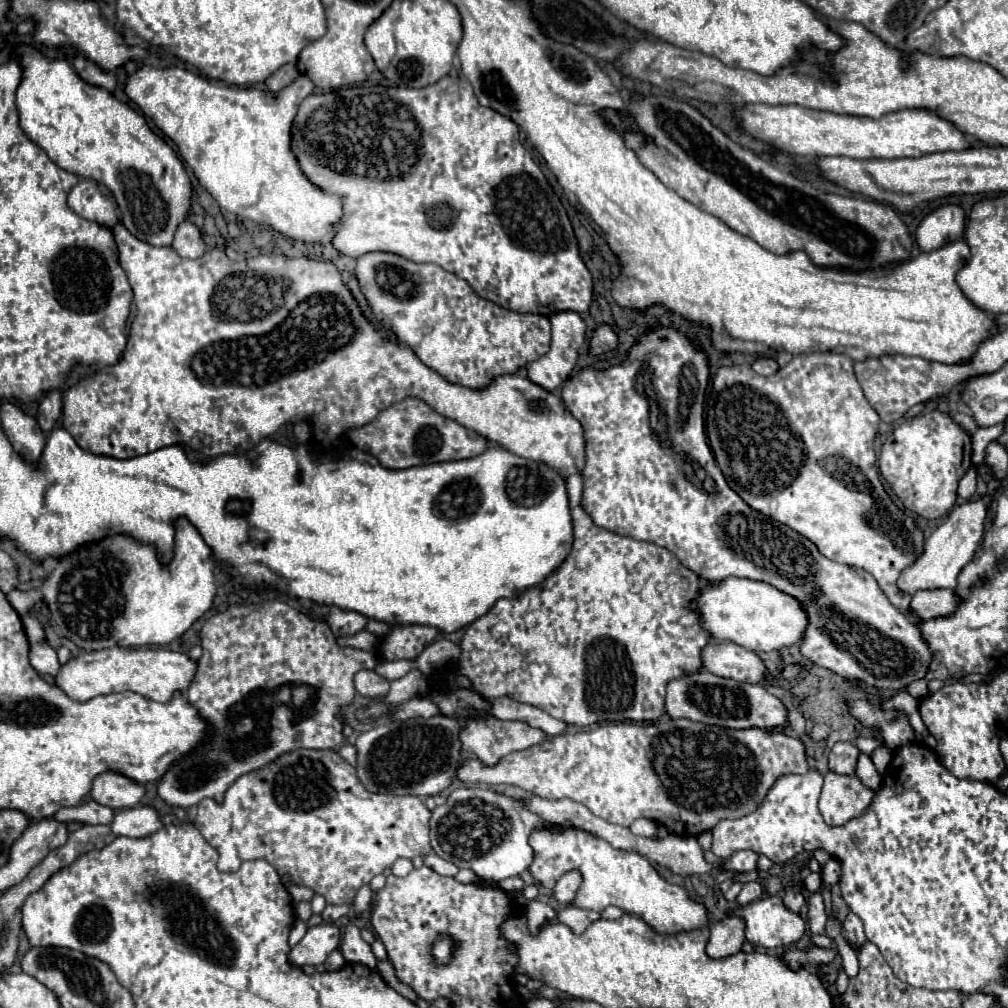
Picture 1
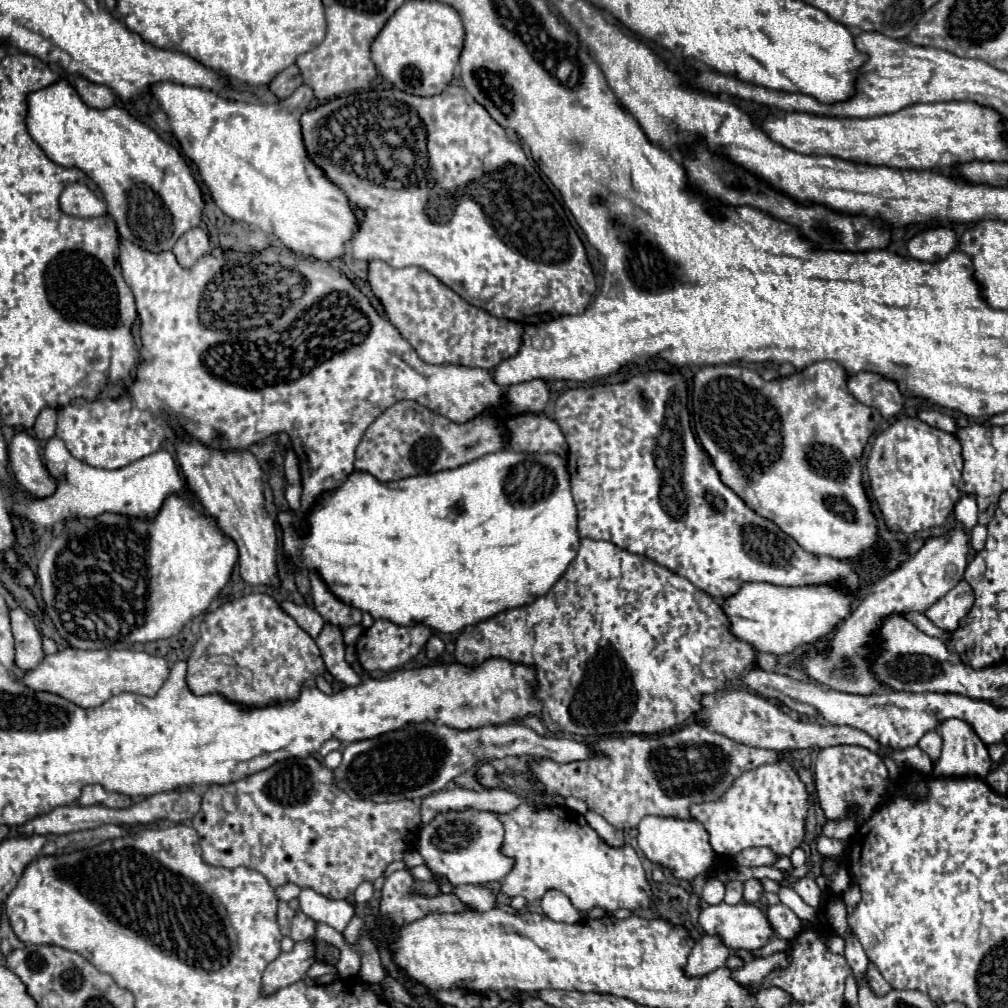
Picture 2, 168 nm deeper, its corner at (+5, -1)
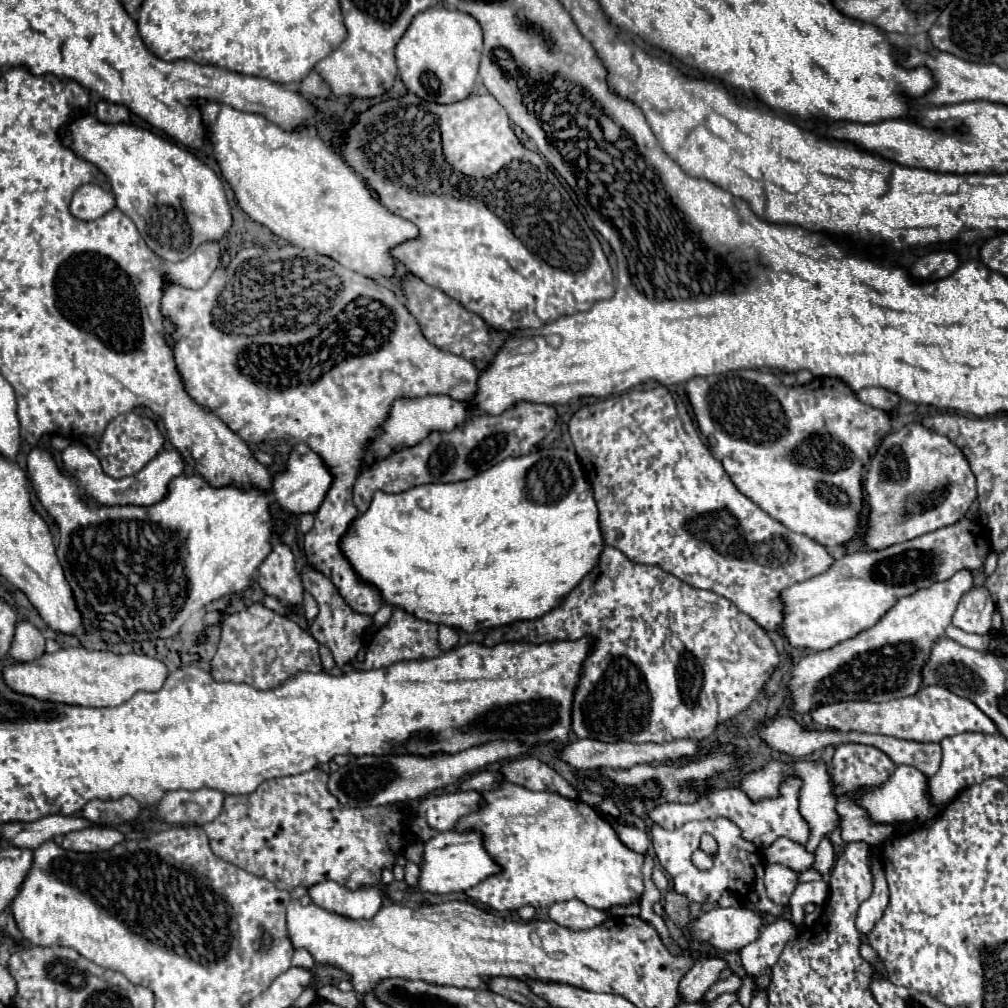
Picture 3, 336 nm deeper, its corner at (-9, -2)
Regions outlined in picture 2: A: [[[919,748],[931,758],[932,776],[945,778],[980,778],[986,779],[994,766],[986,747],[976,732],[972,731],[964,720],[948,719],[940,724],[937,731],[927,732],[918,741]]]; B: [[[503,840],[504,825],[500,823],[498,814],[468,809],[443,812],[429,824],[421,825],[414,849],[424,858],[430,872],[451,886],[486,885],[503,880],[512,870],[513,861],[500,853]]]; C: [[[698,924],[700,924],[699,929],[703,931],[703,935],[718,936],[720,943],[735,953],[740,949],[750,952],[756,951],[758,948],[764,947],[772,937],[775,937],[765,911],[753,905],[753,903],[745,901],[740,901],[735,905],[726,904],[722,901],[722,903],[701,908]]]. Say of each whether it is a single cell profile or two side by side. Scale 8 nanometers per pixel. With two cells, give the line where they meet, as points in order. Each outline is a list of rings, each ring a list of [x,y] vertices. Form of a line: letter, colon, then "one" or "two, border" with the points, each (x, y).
A: two, border (937, 730), (941, 737), (942, 746), (940, 755), (934, 765)
B: one
C: one

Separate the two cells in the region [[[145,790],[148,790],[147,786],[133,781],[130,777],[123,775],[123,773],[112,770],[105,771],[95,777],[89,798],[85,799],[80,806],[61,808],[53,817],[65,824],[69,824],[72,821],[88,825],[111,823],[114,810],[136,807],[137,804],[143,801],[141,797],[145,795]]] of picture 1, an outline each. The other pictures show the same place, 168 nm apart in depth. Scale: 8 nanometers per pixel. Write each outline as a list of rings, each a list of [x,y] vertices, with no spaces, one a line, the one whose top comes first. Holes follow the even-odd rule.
[[[112,770],[105,771],[93,781],[89,798],[113,810],[136,807],[145,795],[147,786],[133,781],[130,777]]]
[[[87,798],[80,806],[61,808],[54,819],[69,824],[72,821],[88,825],[100,825],[111,823],[114,810],[106,805],[101,805],[93,798]]]

